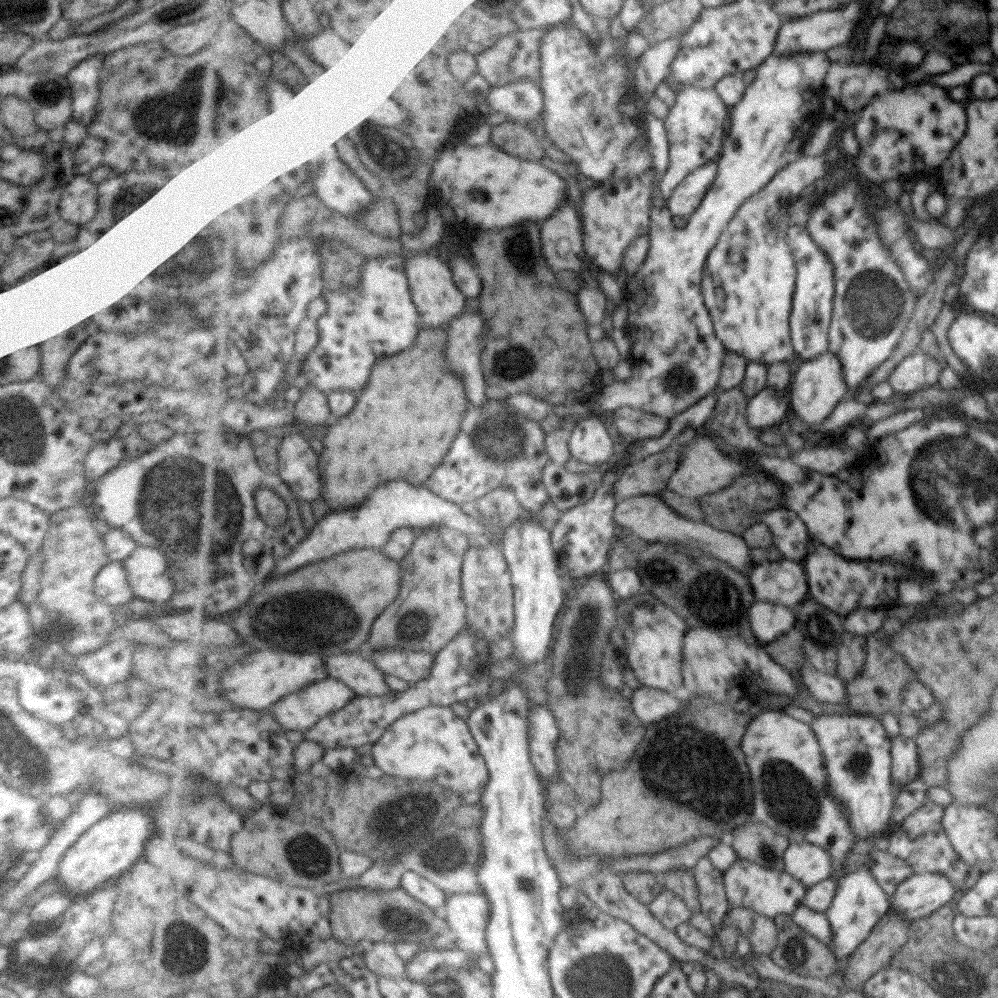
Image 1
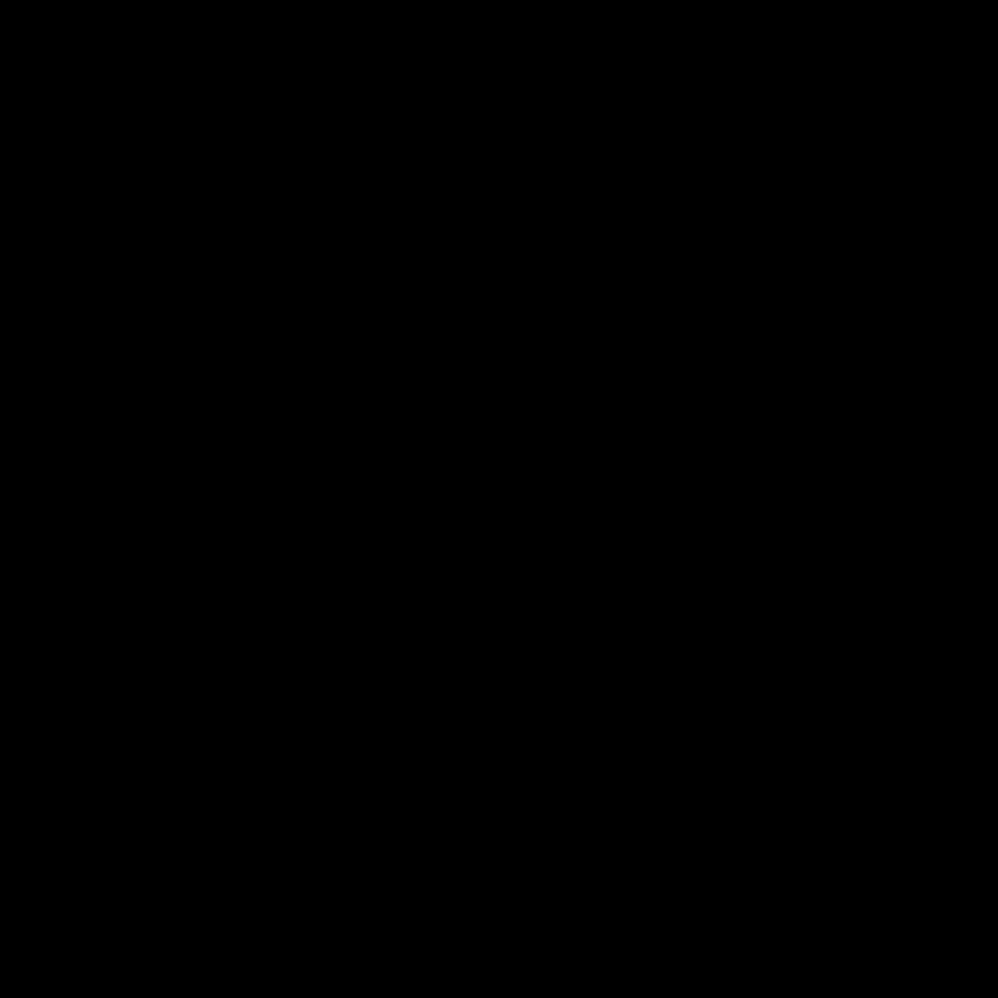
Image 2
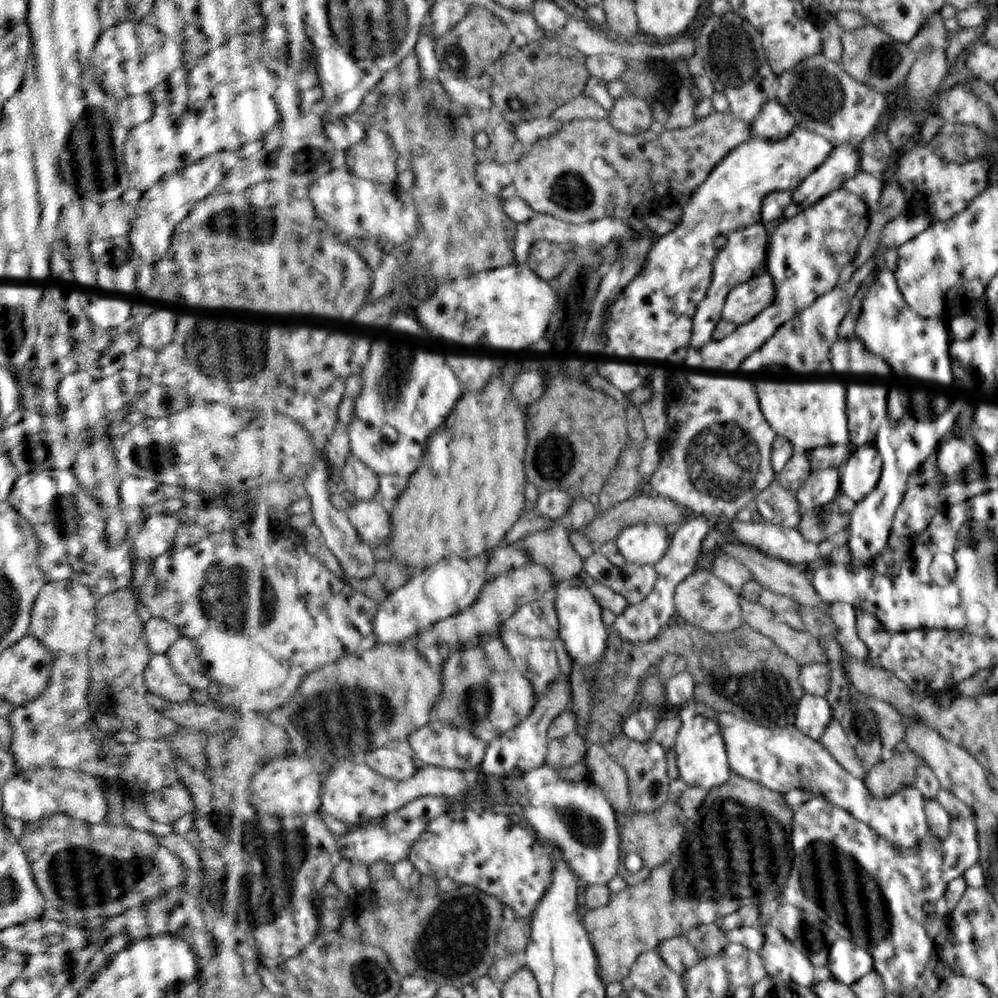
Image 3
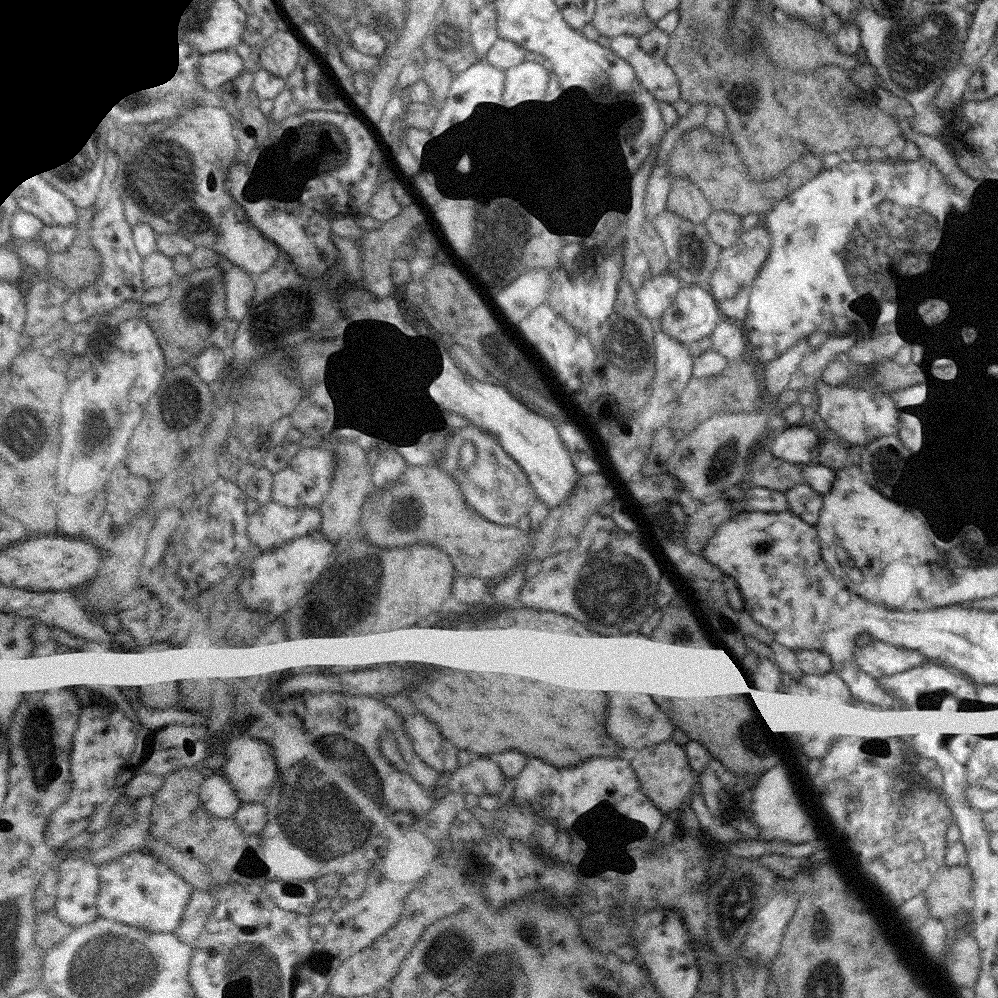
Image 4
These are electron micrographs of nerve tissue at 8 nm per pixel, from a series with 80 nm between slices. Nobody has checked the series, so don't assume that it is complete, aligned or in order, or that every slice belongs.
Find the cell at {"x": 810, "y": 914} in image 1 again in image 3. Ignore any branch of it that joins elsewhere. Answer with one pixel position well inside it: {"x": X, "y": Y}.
{"x": 837, "y": 996}

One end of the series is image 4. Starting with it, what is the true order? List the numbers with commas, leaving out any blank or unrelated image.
4, 1, 3

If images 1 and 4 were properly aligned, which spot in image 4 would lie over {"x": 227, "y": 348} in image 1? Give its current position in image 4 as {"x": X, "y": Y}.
{"x": 467, "y": 887}

